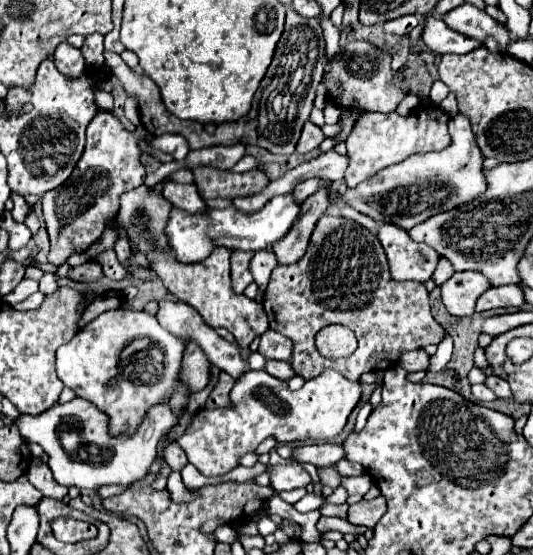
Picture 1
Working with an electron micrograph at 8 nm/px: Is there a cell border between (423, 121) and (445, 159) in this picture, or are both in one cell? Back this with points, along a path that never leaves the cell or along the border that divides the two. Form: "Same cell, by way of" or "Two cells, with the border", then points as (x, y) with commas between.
Two cells, with the border (365, 179), (371, 178), (380, 170), (392, 164), (403, 162), (414, 154), (440, 151), (449, 146), (451, 138), (447, 127), (451, 117)

